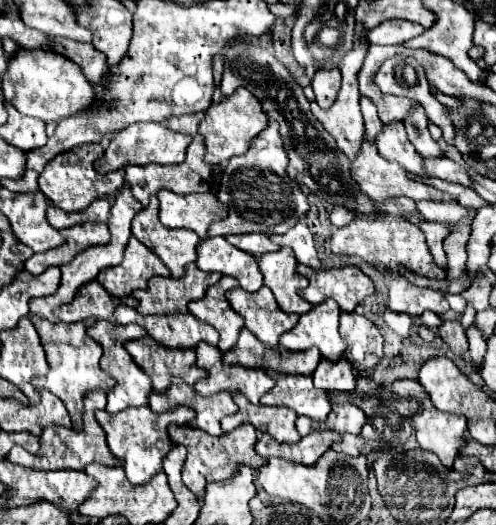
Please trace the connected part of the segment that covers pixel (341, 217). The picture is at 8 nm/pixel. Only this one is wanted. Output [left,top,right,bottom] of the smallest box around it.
[330,206,356,228]

